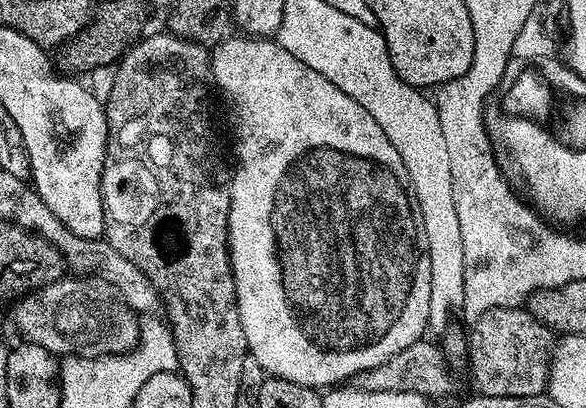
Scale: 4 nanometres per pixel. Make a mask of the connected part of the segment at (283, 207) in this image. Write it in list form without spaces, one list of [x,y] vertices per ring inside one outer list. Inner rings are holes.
[[[235,36],[222,40],[211,52],[211,74],[213,84],[216,89],[219,88],[227,95],[227,100],[231,103],[231,108],[235,111],[235,120],[239,125],[235,132],[239,135],[239,165],[236,163],[233,168],[231,178],[231,209],[229,210],[229,246],[231,247],[231,265],[233,266],[233,278],[235,279],[235,289],[237,290],[237,306],[241,314],[241,326],[245,330],[245,342],[247,351],[257,362],[261,362],[264,373],[268,376],[277,378],[289,378],[289,382],[304,384],[316,390],[327,390],[332,386],[342,385],[350,378],[358,377],[359,373],[365,372],[375,366],[381,366],[383,362],[389,362],[395,354],[401,354],[405,346],[413,346],[416,342],[424,339],[428,331],[427,319],[429,318],[429,286],[431,285],[431,275],[429,274],[429,242],[425,238],[425,222],[421,222],[421,210],[417,206],[417,198],[413,186],[409,182],[409,174],[405,170],[405,162],[401,162],[401,154],[393,150],[393,142],[385,138],[385,133],[381,131],[381,126],[370,116],[369,110],[365,106],[357,106],[349,94],[337,90],[325,74],[317,74],[317,70],[309,70],[305,62],[297,62],[289,50],[282,48],[274,39],[271,38],[246,38]]]

